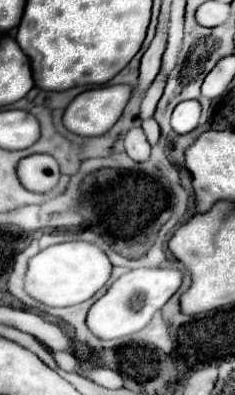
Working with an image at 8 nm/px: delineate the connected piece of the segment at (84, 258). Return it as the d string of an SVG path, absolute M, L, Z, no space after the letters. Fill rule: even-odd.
M86 241L58 243L40 251L28 261L24 289L32 299L48 307L70 307L90 299L100 287L104 287L110 277L110 271L112 263L98 245Z

